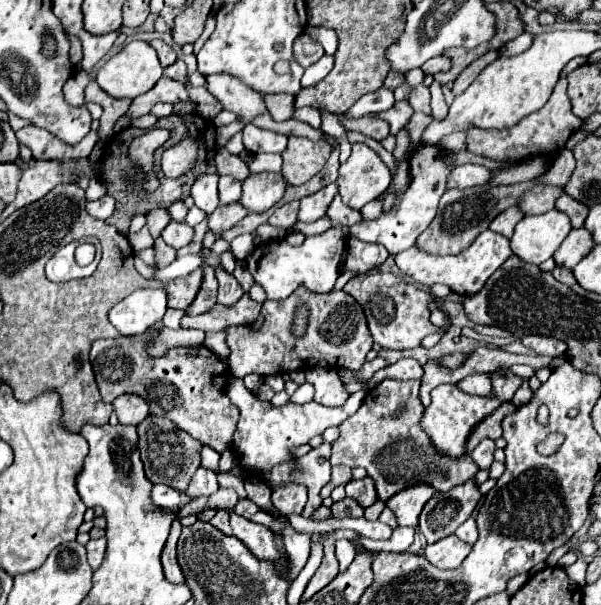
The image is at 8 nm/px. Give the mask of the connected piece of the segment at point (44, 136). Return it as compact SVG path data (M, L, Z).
M24 126L22 130L16 132L16 136L32 150L32 158L54 160L54 162L66 162L70 158L88 158L94 144L100 138L96 130L90 130L90 134L86 134L78 144L70 146L70 144L64 144L54 134L50 134L48 130L42 130L36 126Z

